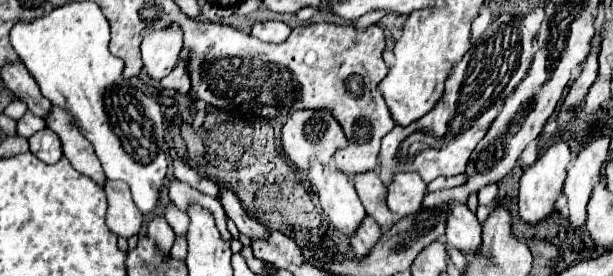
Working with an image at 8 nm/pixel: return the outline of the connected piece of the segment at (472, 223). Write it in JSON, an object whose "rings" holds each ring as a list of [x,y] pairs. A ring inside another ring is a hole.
{"rings":[[[448,202],[446,242],[448,246],[462,250],[468,258],[474,256],[482,244],[482,226],[476,214],[462,202]]]}

